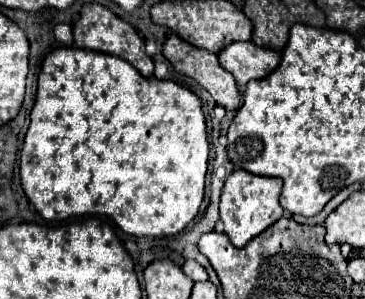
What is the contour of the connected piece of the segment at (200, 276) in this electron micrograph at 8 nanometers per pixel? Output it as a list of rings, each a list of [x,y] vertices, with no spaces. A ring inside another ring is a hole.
[[[186,261],[186,263],[182,265],[182,269],[184,269],[184,273],[186,273],[192,281],[206,281],[206,279],[208,279],[206,269],[204,269],[200,263],[196,263],[196,261]]]

